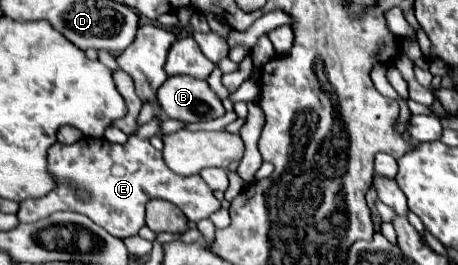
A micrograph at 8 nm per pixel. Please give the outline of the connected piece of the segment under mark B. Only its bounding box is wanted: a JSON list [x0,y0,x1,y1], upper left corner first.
[157,77,225,123]

